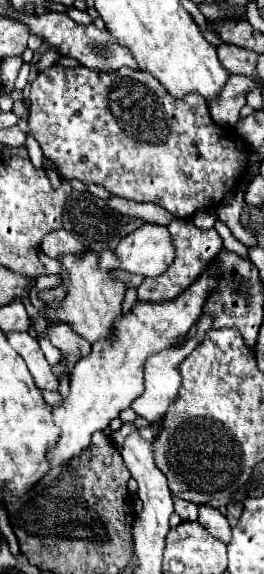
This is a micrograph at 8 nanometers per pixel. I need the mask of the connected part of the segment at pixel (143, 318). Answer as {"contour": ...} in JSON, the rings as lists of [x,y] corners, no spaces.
{"contour":[[[206,269],[200,279],[194,281],[182,295],[166,303],[136,303],[128,315],[122,315],[114,323],[114,339],[100,341],[92,345],[92,353],[80,359],[70,373],[70,391],[68,395],[52,407],[54,419],[62,429],[58,443],[48,451],[50,467],[60,467],[72,457],[80,455],[90,445],[94,431],[108,429],[112,419],[120,417],[120,411],[128,409],[130,403],[144,391],[144,361],[148,355],[158,353],[168,347],[176,347],[176,341],[182,339],[190,327],[196,323],[202,313],[204,299],[208,291],[216,285],[216,273]]]}

